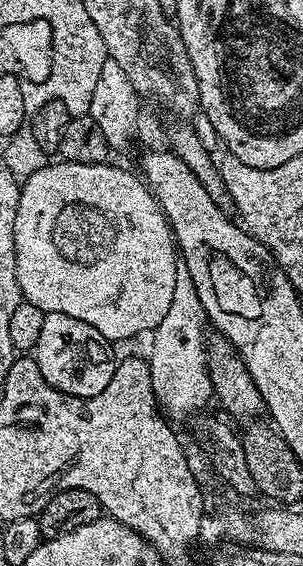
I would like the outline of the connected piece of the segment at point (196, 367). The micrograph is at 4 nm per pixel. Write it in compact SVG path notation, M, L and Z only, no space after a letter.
M177 260L177 283L173 286L173 299L169 303L169 311L165 311L165 319L150 334L151 382L155 399L164 414L172 418L183 417L186 413L195 413L207 404L212 404L213 390L211 377L207 374L207 346L203 337L205 318L201 299L197 299L197 287L193 287L193 278L189 275L189 267Z

